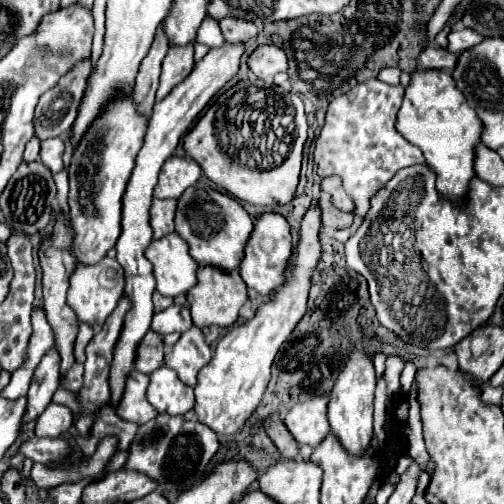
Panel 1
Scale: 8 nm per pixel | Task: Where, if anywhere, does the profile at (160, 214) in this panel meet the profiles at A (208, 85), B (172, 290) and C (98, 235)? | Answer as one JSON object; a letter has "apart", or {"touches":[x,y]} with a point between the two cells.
{"A":{"touches":[148,219]},"B":{"touches":[163,235]},"C":"apart"}

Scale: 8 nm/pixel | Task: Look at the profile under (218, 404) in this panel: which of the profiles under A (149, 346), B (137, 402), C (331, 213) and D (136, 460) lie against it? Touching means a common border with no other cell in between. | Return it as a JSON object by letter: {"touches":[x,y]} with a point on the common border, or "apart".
{"A":"apart","B":"apart","C":{"touches":[320,214]},"D":{"touches":[208,426]}}

